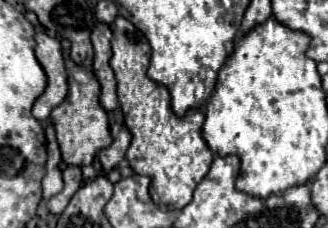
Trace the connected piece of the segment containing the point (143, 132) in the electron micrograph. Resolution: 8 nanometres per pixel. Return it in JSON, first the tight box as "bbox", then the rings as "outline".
{"bbox":[110,17,214,209],"outline":[[[124,17],[116,19],[112,31],[114,55],[110,59],[110,67],[118,81],[118,99],[124,111],[124,123],[132,133],[126,159],[134,173],[148,175],[152,179],[150,197],[160,209],[182,209],[192,201],[196,185],[206,177],[214,159],[212,149],[200,137],[204,113],[200,109],[188,109],[186,115],[176,115],[172,111],[170,91],[146,75],[150,63],[148,39]]]}

